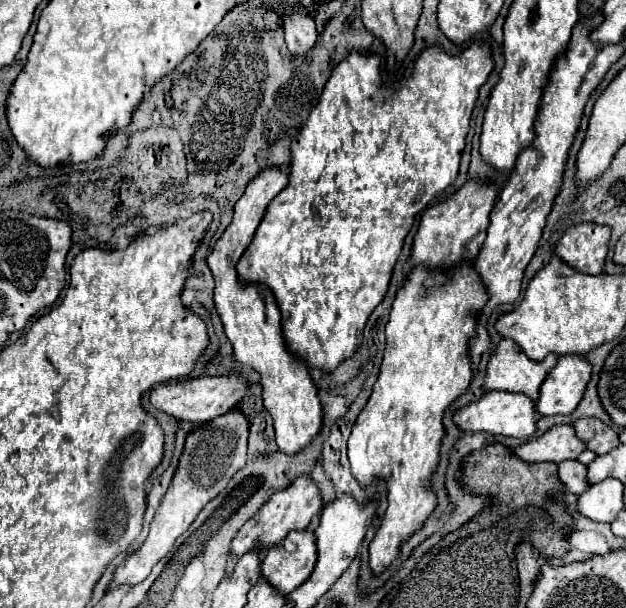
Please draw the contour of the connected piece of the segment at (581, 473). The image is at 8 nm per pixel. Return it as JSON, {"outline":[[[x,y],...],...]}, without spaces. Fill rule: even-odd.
{"outline":[[[565,460],[559,464],[559,478],[563,480],[567,492],[583,494],[591,484],[587,480],[587,466],[579,460]]]}

